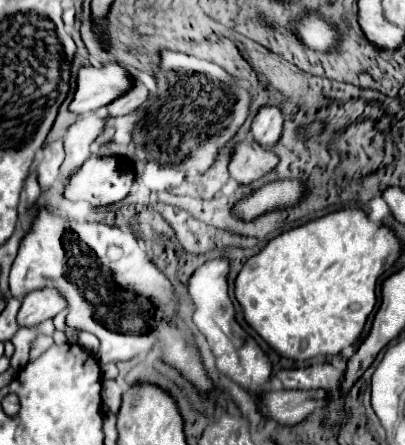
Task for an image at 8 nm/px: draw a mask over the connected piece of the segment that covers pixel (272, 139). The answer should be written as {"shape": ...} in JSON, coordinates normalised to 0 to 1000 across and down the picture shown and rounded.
{"shape":[[[652,238],[622,274],[622,301],[642,328],[681,328],[696,306],[701,265],[677,238]]]}

